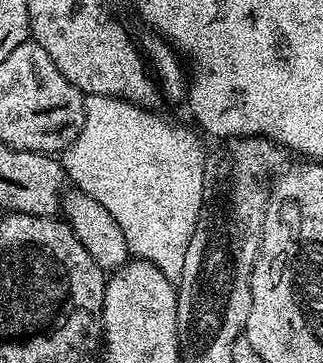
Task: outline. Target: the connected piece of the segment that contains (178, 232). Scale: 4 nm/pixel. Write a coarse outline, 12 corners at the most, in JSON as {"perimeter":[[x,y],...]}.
{"perimeter":[[84,98],[67,179],[173,282],[204,204],[188,128]]}

